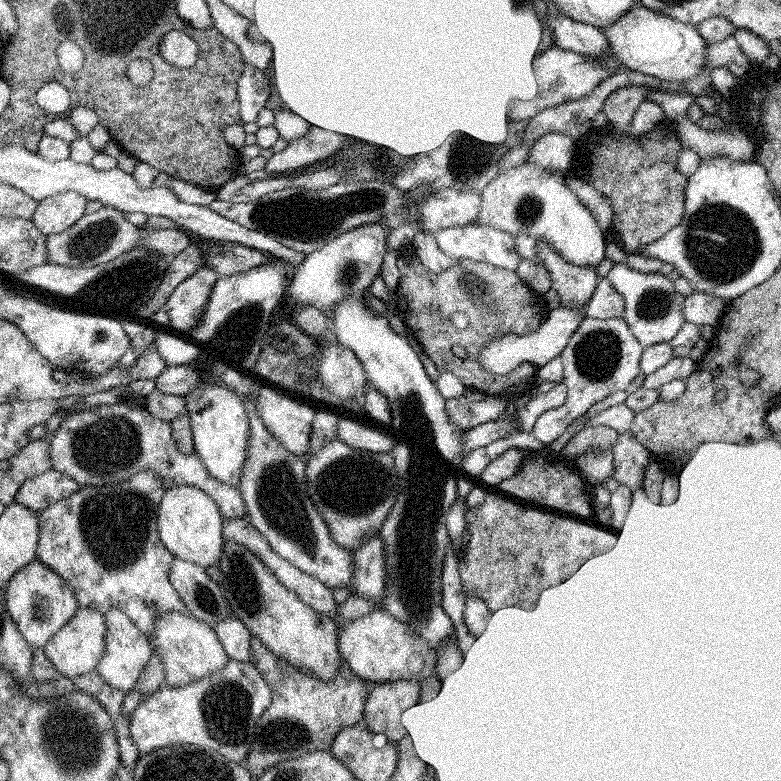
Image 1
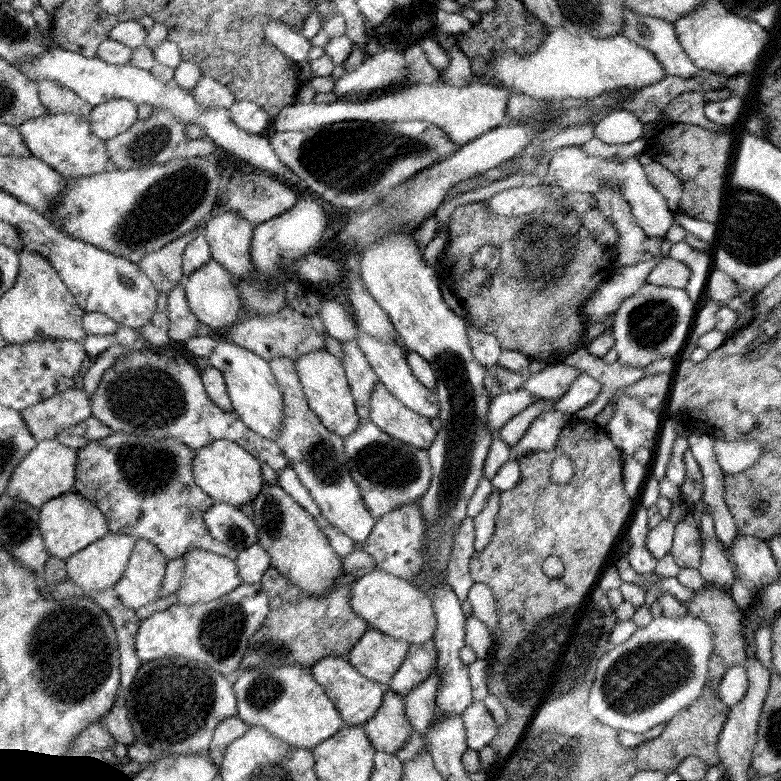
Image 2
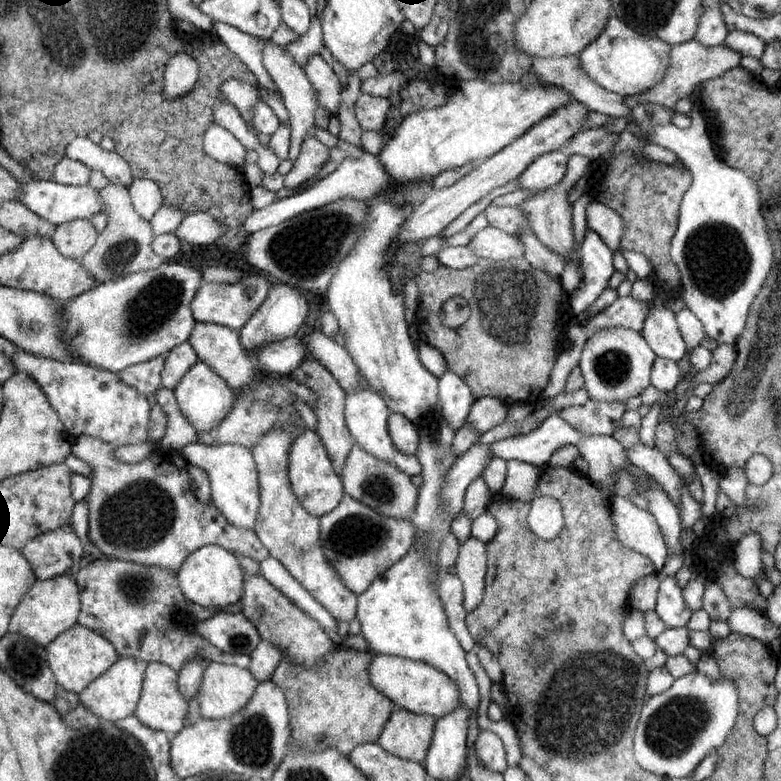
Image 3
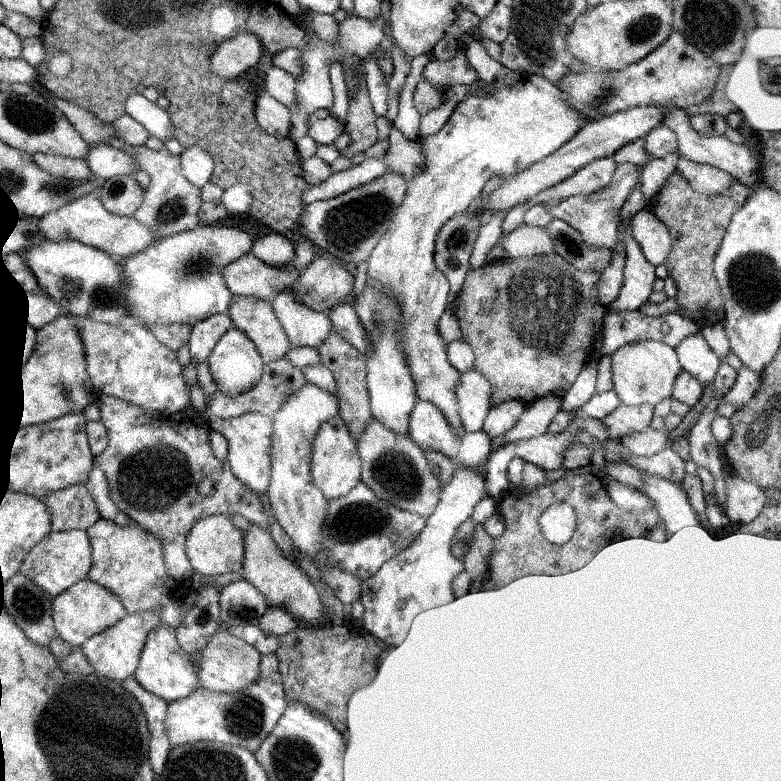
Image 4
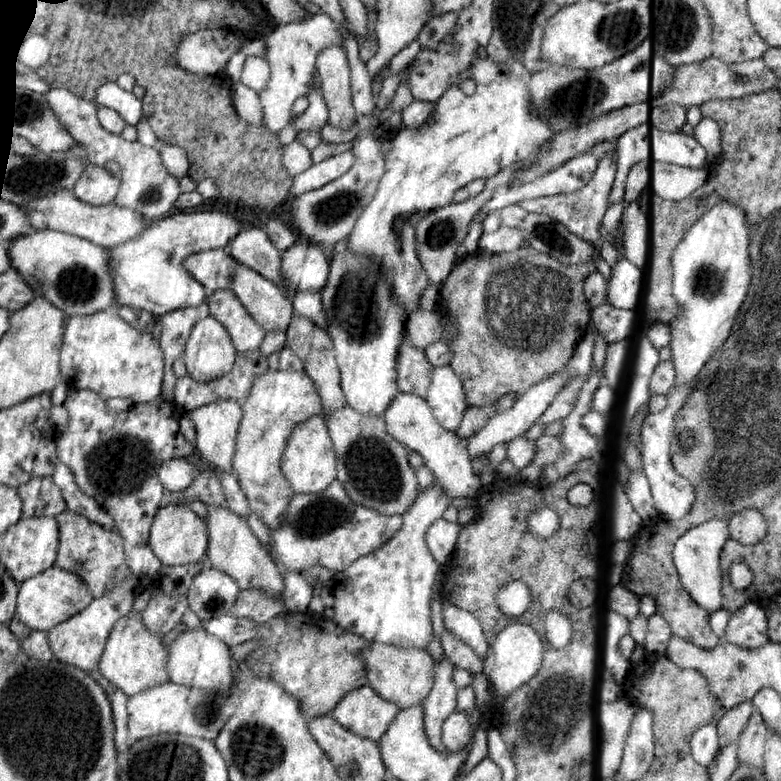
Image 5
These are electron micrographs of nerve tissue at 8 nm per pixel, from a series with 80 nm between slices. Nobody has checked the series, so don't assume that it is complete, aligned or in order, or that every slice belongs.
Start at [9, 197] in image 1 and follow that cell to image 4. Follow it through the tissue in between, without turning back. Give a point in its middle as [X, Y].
[71, 168]

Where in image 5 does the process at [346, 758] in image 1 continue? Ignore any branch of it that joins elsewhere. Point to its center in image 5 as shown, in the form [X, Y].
[358, 760]

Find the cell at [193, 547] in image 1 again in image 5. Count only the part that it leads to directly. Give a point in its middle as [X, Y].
[178, 536]

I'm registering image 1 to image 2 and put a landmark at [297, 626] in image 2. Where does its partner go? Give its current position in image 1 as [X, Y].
[305, 702]

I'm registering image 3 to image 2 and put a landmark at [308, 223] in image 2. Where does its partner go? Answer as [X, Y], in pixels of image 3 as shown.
[285, 317]

